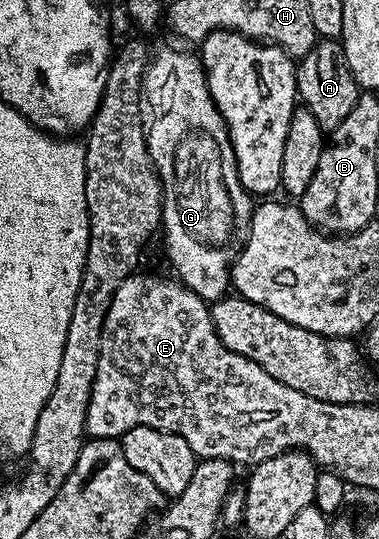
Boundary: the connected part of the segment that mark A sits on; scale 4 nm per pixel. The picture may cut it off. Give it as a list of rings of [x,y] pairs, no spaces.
[[[319,39],[309,54],[301,57],[296,75],[297,95],[301,103],[314,115],[323,133],[333,132],[336,126],[340,126],[340,122],[344,122],[344,118],[348,118],[360,95],[358,83],[352,78],[352,70],[348,70],[341,43],[338,40]]]

